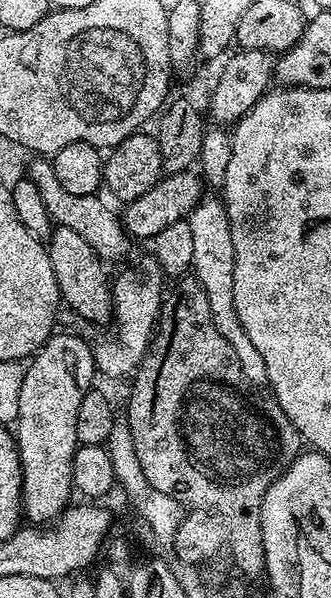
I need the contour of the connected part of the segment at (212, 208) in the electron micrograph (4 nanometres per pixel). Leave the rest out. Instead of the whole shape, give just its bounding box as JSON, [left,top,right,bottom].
[190,199,266,387]

